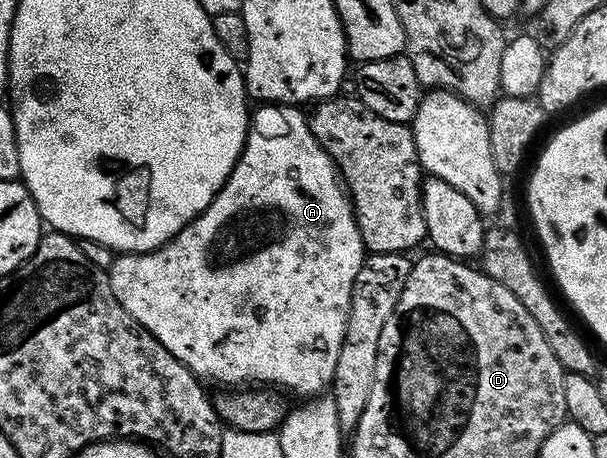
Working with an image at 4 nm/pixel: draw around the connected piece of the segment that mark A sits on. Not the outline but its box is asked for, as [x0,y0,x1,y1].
[107,105,366,397]

